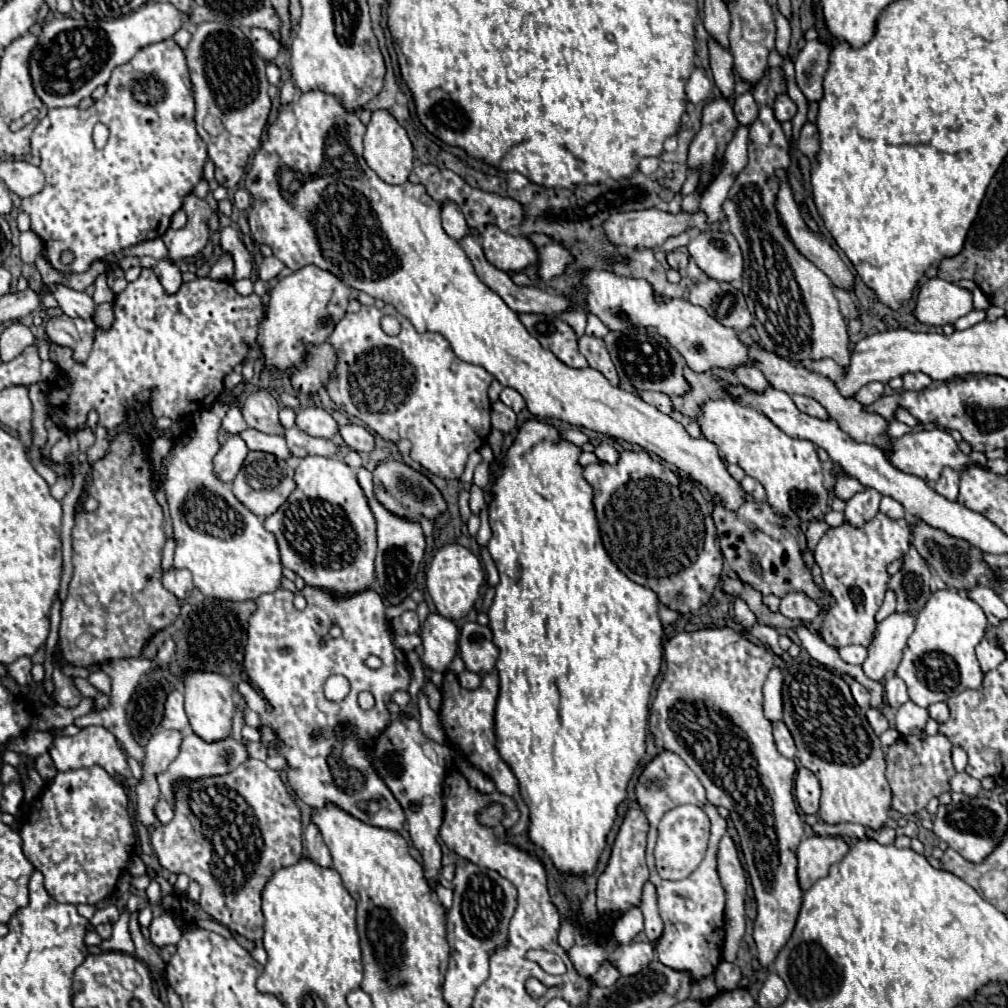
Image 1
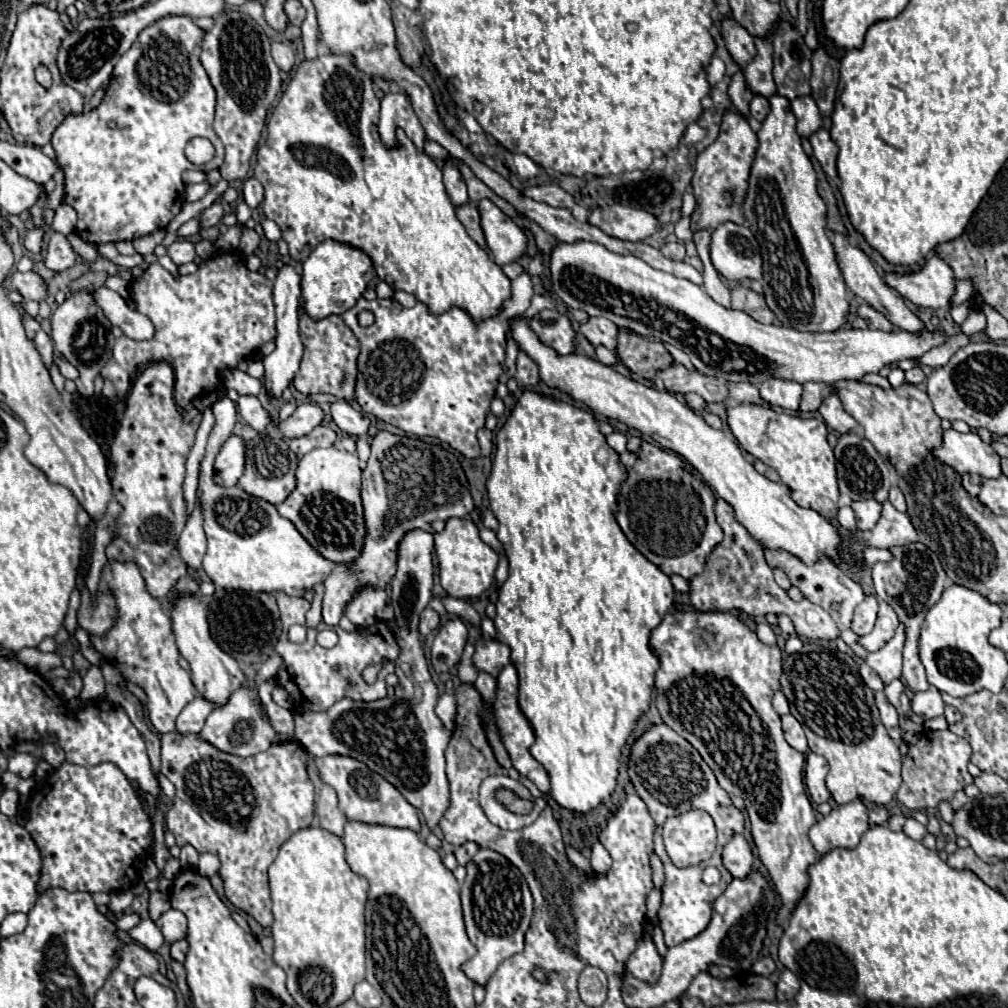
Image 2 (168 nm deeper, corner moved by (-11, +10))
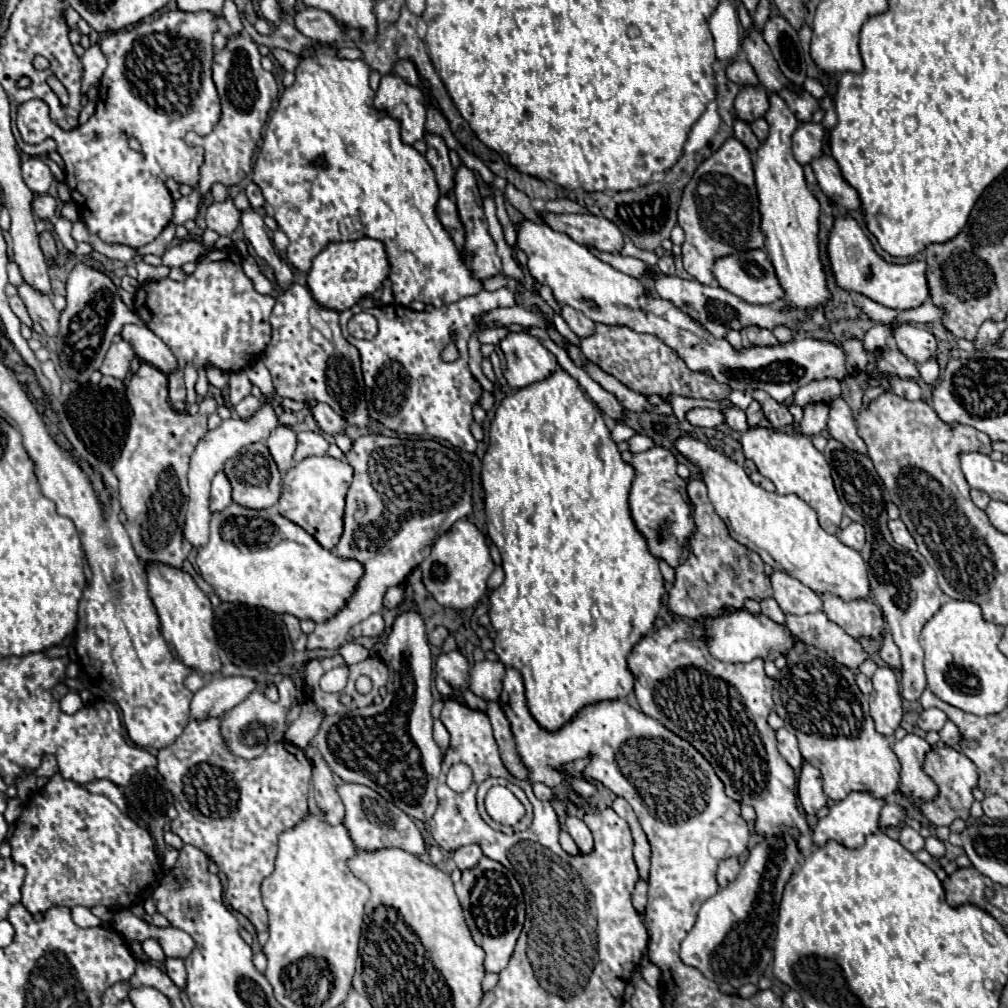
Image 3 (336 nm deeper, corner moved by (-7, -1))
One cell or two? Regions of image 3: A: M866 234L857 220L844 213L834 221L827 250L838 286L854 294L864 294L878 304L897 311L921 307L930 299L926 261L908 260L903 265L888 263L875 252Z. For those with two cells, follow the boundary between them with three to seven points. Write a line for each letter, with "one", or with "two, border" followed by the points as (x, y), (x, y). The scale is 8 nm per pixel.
A: one

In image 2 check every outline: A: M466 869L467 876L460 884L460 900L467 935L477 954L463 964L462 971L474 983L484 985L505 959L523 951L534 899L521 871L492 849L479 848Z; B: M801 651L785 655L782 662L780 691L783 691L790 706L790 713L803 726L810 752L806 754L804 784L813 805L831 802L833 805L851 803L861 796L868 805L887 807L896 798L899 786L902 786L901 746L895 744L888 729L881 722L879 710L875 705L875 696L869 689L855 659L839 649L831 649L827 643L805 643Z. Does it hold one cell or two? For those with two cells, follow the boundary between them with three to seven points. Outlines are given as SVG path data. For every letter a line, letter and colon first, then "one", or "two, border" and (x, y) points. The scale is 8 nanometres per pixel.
A: one
B: two, border (810, 752), (816, 752), (826, 760), (828, 771), (825, 784), (831, 800)

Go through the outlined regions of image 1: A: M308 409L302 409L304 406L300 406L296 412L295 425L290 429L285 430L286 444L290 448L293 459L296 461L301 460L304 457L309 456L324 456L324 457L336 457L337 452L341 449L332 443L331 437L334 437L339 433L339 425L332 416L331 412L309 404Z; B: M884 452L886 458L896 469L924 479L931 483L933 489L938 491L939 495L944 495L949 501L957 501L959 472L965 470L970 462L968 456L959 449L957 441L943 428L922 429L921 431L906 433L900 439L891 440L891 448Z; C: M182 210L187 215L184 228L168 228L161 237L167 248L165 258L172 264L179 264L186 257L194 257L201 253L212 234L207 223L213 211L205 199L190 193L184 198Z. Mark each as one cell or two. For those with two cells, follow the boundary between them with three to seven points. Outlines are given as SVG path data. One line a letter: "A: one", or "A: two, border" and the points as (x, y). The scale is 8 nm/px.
A: two, border (296, 426), (312, 436), (330, 439)
B: two, border (958, 472), (950, 466), (946, 466), (931, 484)
C: one

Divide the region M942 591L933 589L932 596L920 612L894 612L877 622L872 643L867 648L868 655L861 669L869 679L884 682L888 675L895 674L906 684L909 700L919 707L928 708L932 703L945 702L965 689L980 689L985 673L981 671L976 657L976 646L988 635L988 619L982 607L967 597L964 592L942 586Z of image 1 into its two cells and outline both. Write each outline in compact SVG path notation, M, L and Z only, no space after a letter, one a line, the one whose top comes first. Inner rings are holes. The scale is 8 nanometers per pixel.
M942 586L942 591L933 589L924 608L917 612L914 633L903 650L902 660L892 674L906 684L909 700L919 707L928 708L932 703L945 702L965 689L980 689L985 673L981 671L976 657L976 646L988 635L988 619L982 607L967 597L964 592Z
M894 612L877 622L872 643L867 648L868 655L861 669L869 679L884 682L892 675L902 660L903 650L914 633L917 612Z

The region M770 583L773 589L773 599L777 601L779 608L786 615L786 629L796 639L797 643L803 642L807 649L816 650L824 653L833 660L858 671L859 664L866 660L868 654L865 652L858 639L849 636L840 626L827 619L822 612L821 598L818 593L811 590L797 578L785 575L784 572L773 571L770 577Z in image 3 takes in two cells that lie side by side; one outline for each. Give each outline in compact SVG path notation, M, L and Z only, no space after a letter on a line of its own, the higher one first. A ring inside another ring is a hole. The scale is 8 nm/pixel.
M773 571L770 577L773 599L777 601L781 611L793 615L805 615L822 611L821 598L797 578L785 575L784 572Z
M822 611L805 615L787 614L785 627L797 643L801 640L807 644L803 647L824 653L851 670L858 671L859 664L868 657L858 639L829 621Z

